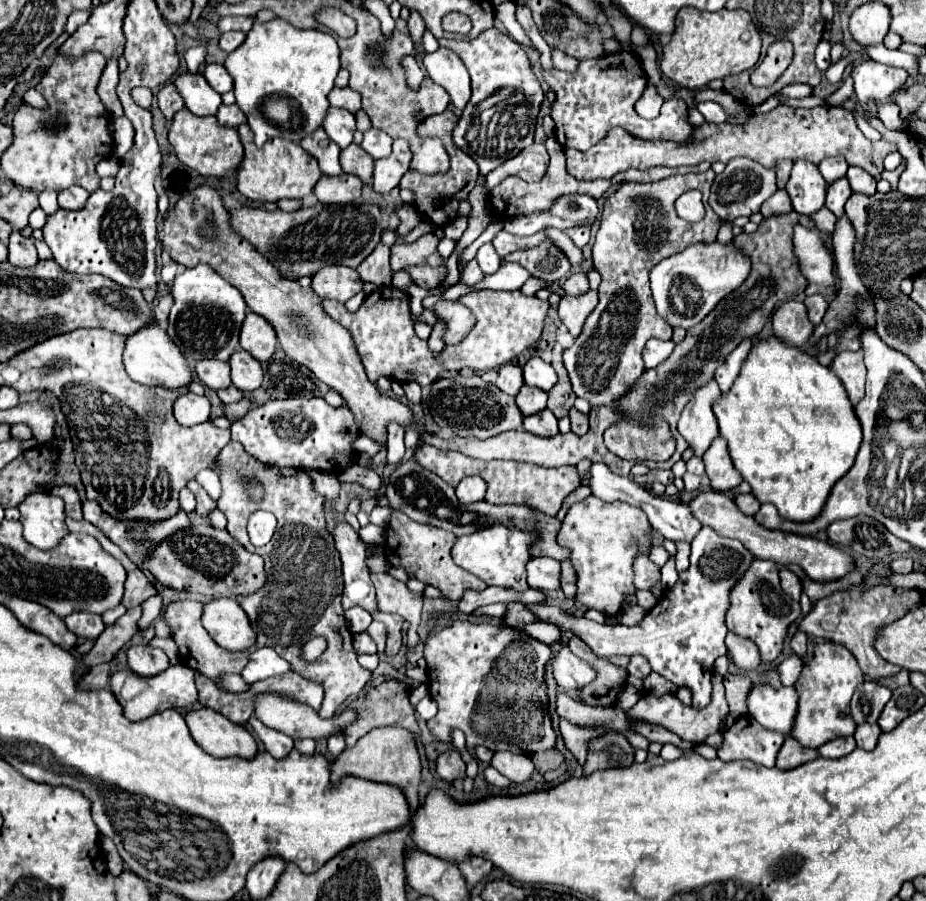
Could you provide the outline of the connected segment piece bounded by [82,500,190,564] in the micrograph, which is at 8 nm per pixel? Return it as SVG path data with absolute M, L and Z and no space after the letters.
M90 500L82 502L82 512L84 512L84 520L100 528L136 564L144 562L144 554L148 554L148 550L152 550L156 542L164 540L166 534L182 530L184 526L190 526L188 516L184 512L176 514L168 522L160 522L160 526L144 526L136 522L128 522L128 526L124 526L124 522L116 522L114 518L108 518L108 514L100 510L100 504Z

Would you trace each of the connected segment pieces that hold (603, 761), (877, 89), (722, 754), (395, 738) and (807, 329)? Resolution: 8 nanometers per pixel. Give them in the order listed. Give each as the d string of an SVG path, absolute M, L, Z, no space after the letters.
M612 732L592 742L592 750L588 752L588 762L584 764L584 774L590 776L596 770L626 768L632 764L634 764L634 748L622 734Z
M864 60L852 68L852 78L854 78L854 92L860 104L868 100L884 102L904 86L908 72L874 60Z
M748 716L738 718L722 736L724 740L718 748L720 760L752 760L768 768L776 764L776 754L784 742L782 732L766 730L756 720L748 720Z
M388 726L388 728L376 728L368 732L364 738L356 742L354 748L346 748L332 764L332 776L330 782L336 786L344 776L354 776L354 778L364 778L372 782L382 782L382 784L392 784L402 788L410 810L414 812L418 806L418 782L420 782L420 756L416 750L416 744L412 742L412 736L404 730L398 730L398 726Z
M796 300L784 302L776 310L772 326L774 326L774 334L778 338L782 338L788 344L794 344L798 348L802 348L808 342L808 338L812 336L812 330L814 330L812 322L808 320L806 306Z

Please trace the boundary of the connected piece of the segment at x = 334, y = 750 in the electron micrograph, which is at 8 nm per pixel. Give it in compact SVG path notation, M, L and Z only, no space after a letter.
M334 734L328 738L328 752L332 758L336 758L340 752L344 750L344 736L342 734Z

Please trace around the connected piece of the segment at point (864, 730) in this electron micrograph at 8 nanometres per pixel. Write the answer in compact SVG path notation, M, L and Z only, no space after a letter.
M860 724L860 726L856 728L856 732L854 732L854 738L856 738L858 748L874 750L880 734L882 734L882 730L880 730L878 724Z

